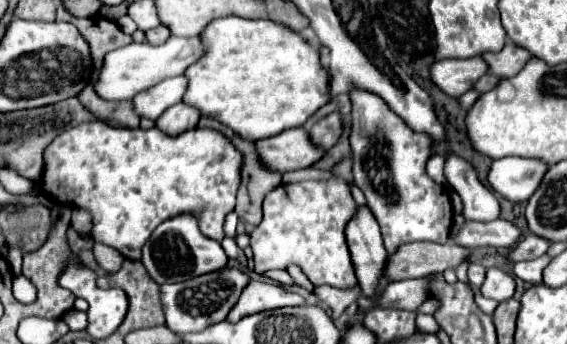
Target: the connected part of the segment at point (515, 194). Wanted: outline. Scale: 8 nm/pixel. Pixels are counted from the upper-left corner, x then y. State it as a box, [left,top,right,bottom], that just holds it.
[489,158,549,202]

